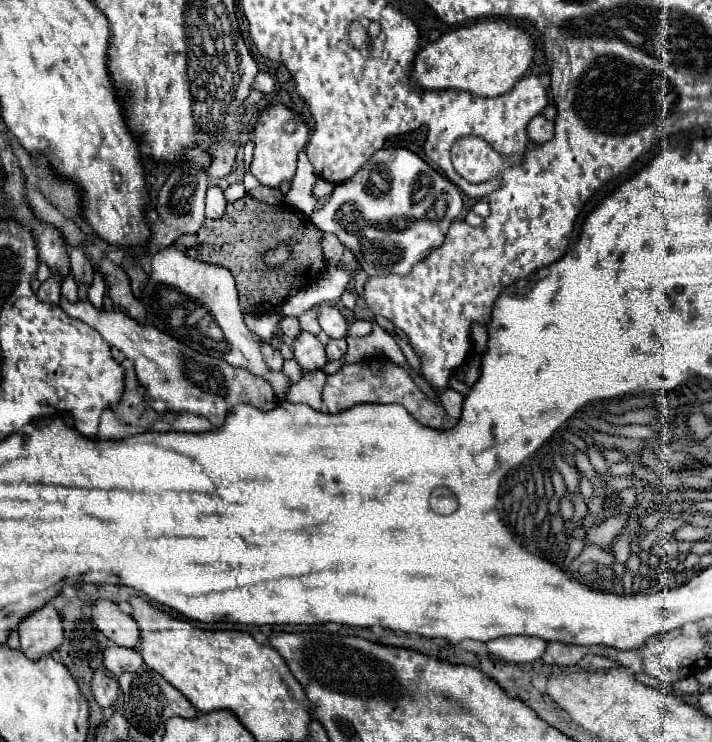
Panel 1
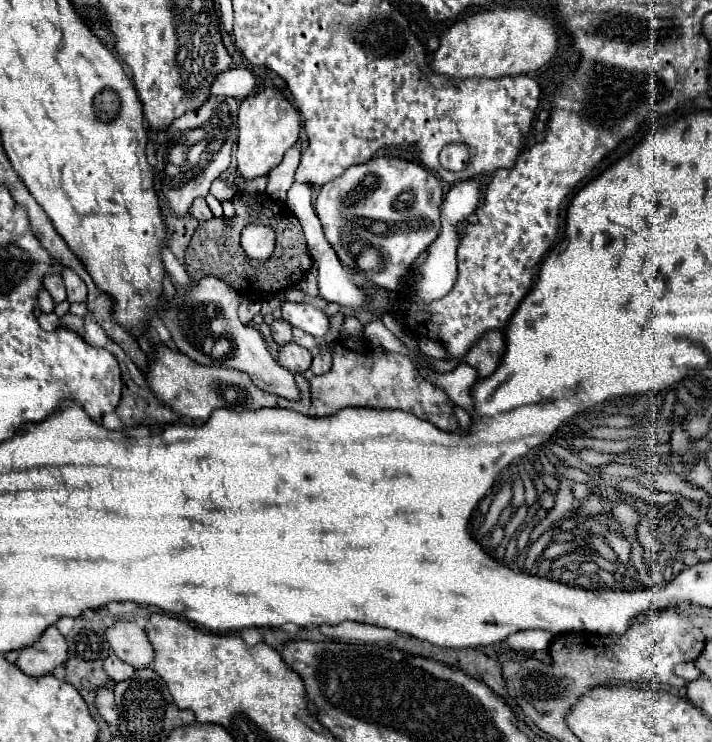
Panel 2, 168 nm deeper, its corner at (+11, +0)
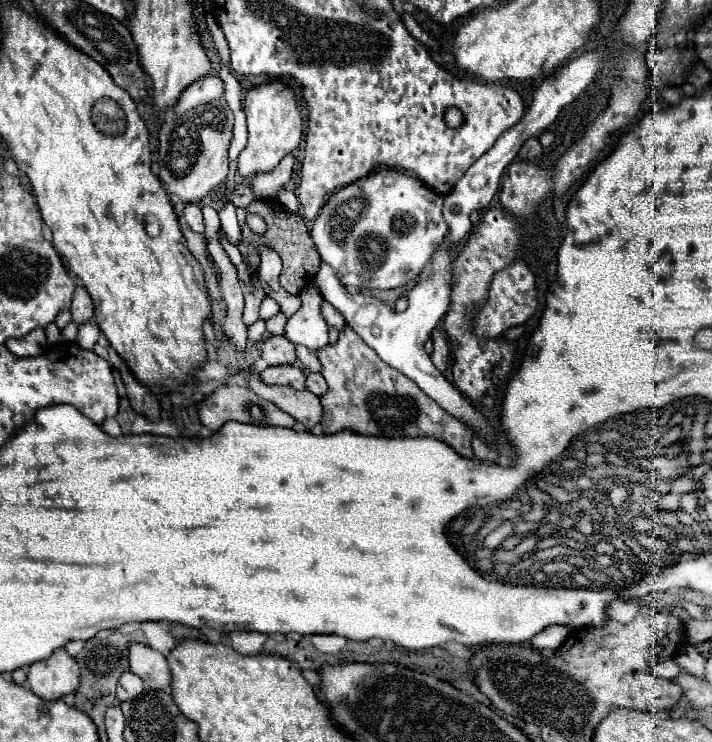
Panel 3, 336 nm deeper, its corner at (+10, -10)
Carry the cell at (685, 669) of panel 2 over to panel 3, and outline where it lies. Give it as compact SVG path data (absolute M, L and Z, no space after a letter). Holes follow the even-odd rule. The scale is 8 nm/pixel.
M657 661L653 665L653 673L659 675L659 677L663 677L663 679L673 681L681 673L681 667L677 667L675 661Z

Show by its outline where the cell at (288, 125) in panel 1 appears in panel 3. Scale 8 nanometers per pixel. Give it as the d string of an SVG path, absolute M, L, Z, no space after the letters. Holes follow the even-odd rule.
M281 81L265 83L247 91L243 99L243 111L247 115L249 141L239 155L239 175L245 181L251 181L259 173L273 171L285 155L293 153L293 149L299 147L303 137L303 119L293 91Z

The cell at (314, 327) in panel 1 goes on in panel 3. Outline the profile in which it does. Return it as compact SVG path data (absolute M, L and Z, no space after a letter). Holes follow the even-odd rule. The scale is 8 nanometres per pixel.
M297 345L297 361L303 363L303 367L309 371L321 371L321 363L319 363L315 351L311 351L303 345Z

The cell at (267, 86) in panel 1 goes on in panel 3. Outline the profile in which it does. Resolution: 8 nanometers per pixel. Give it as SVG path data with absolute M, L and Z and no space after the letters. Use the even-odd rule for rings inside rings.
M209 75L209 77L199 79L197 83L193 83L185 89L185 93L181 95L175 111L189 111L193 107L205 105L213 99L221 99L223 93L225 93L223 81L217 75Z

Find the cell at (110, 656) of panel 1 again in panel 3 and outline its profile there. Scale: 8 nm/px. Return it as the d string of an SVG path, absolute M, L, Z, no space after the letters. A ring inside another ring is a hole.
M125 671L117 683L117 697L119 701L129 701L133 697L137 697L139 693L143 693L143 681L141 677L137 677L131 671Z

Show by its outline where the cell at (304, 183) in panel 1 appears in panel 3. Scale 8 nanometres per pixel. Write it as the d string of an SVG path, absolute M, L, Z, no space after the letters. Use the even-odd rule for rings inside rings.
M287 155L275 171L257 175L257 179L253 181L253 191L257 199L277 199L279 191L285 187L285 183L289 183L293 175L293 165L295 165L293 155Z

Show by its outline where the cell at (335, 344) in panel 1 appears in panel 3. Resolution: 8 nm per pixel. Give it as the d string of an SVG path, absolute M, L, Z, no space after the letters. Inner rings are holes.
M309 373L309 375L307 375L307 389L309 389L311 393L315 393L317 397L325 395L327 383L325 383L323 375L321 375L321 373Z

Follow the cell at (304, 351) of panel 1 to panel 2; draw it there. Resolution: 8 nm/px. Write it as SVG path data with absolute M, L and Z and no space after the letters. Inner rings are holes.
M288 343L284 347L280 347L278 355L276 355L276 363L282 365L284 369L288 369L294 375L302 375L304 371L310 369L312 363L312 355L308 349L296 345L296 343Z

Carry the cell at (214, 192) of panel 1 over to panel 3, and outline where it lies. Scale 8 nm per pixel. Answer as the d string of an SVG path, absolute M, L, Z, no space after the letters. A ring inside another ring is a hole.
M189 203L183 211L183 217L185 221L189 223L189 227L197 233L205 233L205 223L203 223L203 213L201 213L201 207L199 205L193 205Z

